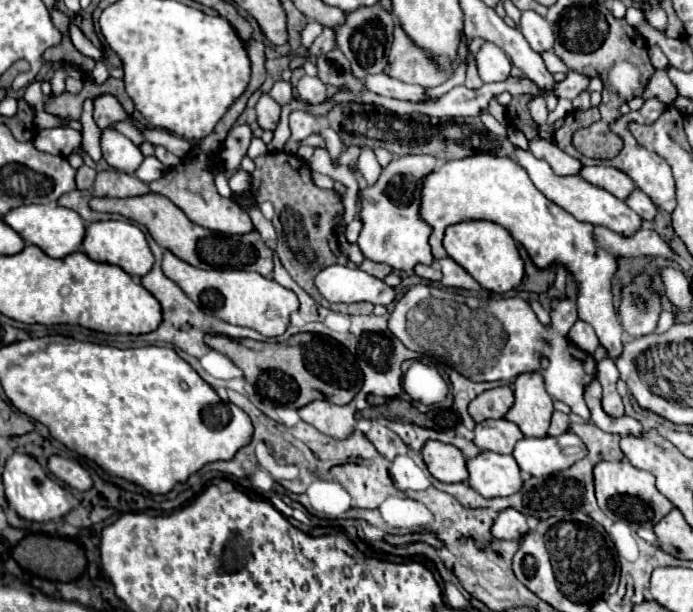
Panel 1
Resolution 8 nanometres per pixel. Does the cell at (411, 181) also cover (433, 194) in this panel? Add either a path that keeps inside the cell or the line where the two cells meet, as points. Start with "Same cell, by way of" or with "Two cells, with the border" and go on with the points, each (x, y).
Two cells, with the border (434, 262), (429, 243), (432, 227), (420, 216), (420, 206), (424, 180), (426, 176), (439, 169), (440, 162)

